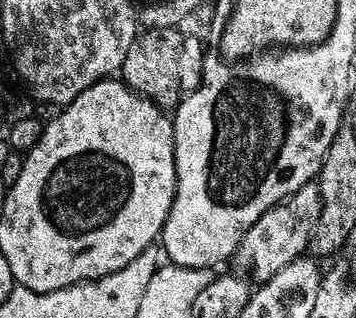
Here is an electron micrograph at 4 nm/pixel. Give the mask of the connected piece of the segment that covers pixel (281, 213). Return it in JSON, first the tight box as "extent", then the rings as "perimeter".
{"extent":[235,182,321,282],"perimeter":[[[310,182],[299,186],[295,194],[271,206],[243,234],[241,245],[237,247],[235,260],[246,268],[248,275],[257,282],[270,279],[288,263],[306,255],[309,239],[315,230],[315,222],[319,222],[321,213],[321,185]]]}

